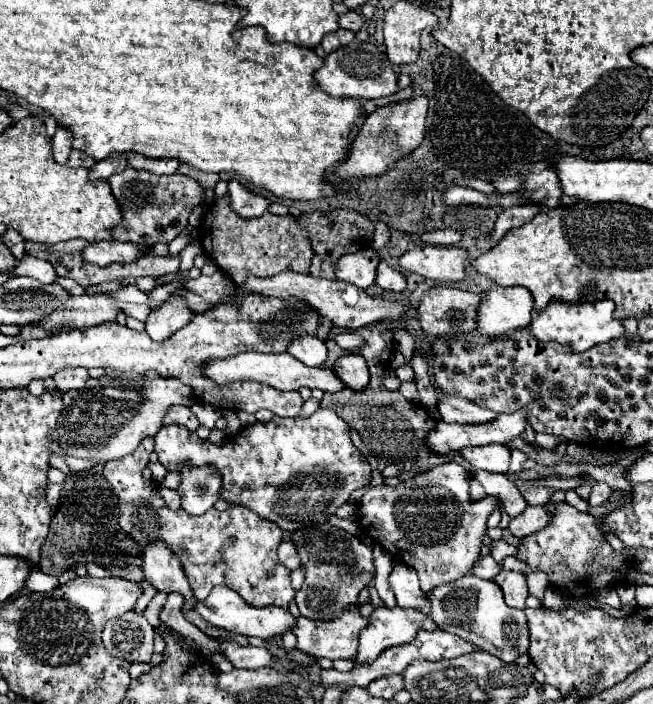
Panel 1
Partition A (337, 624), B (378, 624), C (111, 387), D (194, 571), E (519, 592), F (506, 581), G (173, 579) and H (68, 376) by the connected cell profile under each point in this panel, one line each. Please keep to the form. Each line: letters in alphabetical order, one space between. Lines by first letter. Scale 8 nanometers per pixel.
A
B
C
D
E F
G
H

